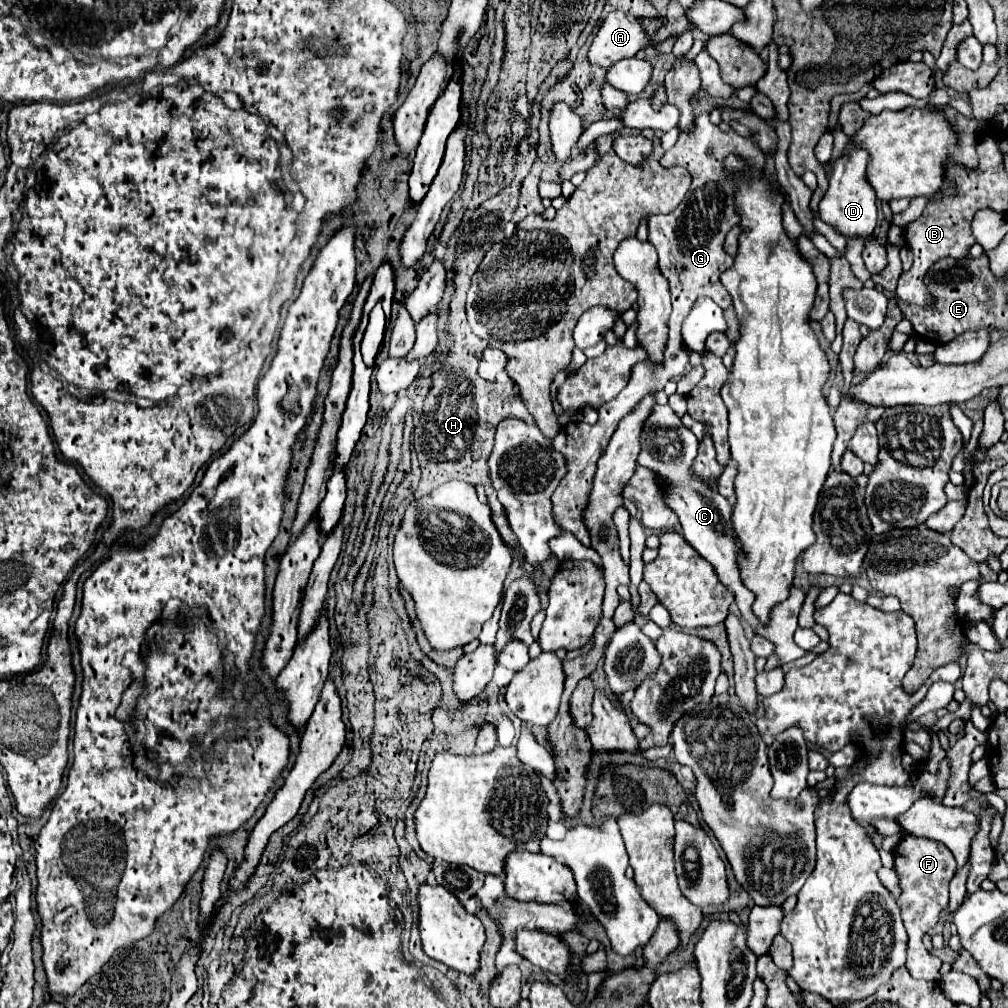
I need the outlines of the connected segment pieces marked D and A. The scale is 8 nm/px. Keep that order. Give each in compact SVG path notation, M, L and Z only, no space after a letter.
M854 145L852 151L840 155L834 163L830 185L826 195L820 201L820 217L824 223L832 225L844 237L868 237L872 235L878 219L878 197L872 185L866 179L870 153L860 145Z
M612 11L602 21L598 35L590 45L588 59L598 67L608 69L616 61L636 57L636 53L648 43L650 35L640 19L630 17L622 11Z

